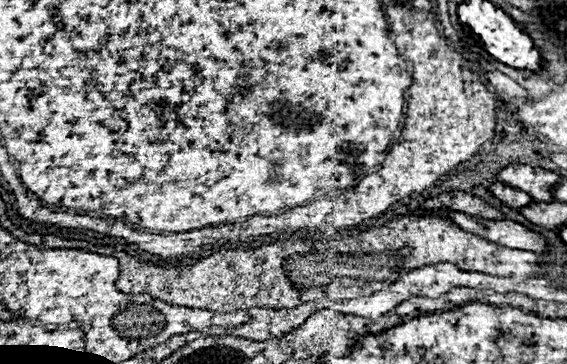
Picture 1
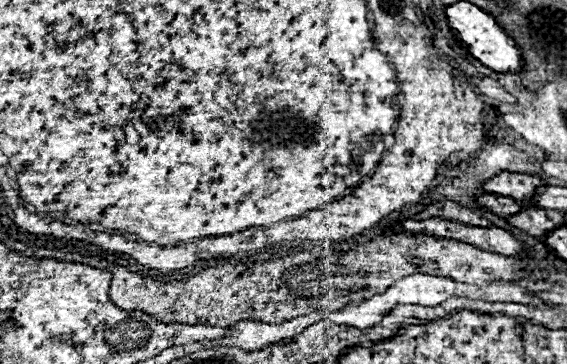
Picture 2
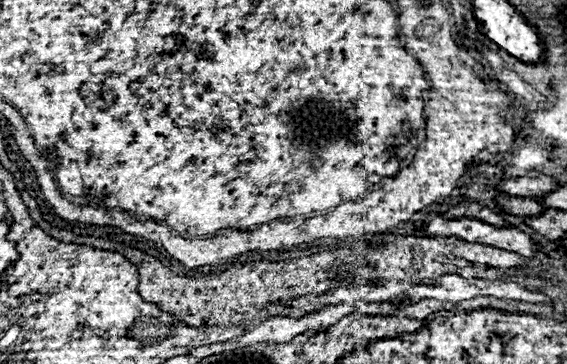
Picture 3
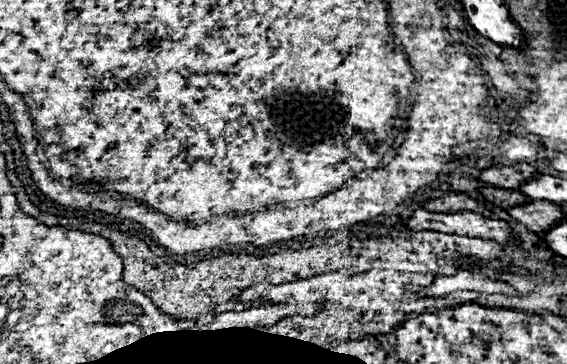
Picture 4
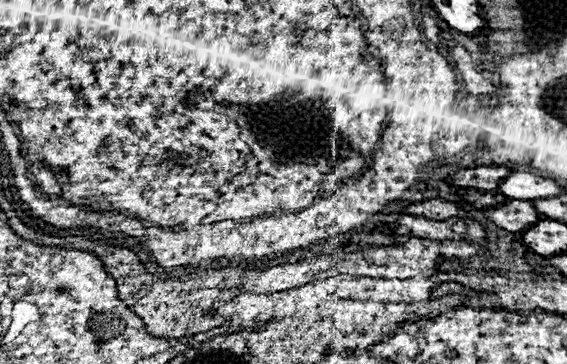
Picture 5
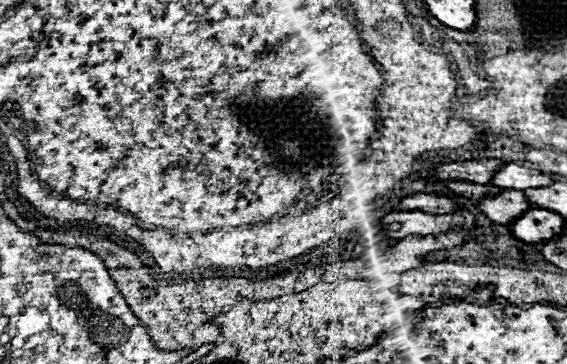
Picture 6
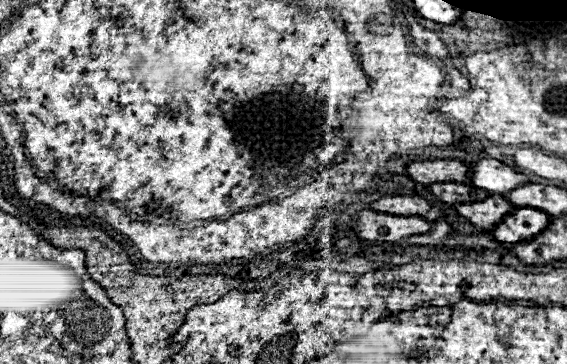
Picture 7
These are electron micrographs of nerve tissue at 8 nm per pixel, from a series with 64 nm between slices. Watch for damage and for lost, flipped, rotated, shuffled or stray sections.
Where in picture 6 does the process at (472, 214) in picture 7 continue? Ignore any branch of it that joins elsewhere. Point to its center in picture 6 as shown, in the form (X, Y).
(505, 208)

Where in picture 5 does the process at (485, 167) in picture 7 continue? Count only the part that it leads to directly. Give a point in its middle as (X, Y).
(520, 187)

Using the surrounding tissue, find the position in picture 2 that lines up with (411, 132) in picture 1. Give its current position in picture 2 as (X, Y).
(405, 143)

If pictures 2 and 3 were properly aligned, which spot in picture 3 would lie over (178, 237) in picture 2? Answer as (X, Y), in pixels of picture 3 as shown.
(206, 230)

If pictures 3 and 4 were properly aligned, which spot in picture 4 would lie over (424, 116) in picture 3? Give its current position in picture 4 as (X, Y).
(413, 112)

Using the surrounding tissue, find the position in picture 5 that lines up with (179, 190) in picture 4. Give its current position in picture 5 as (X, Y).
(171, 205)

